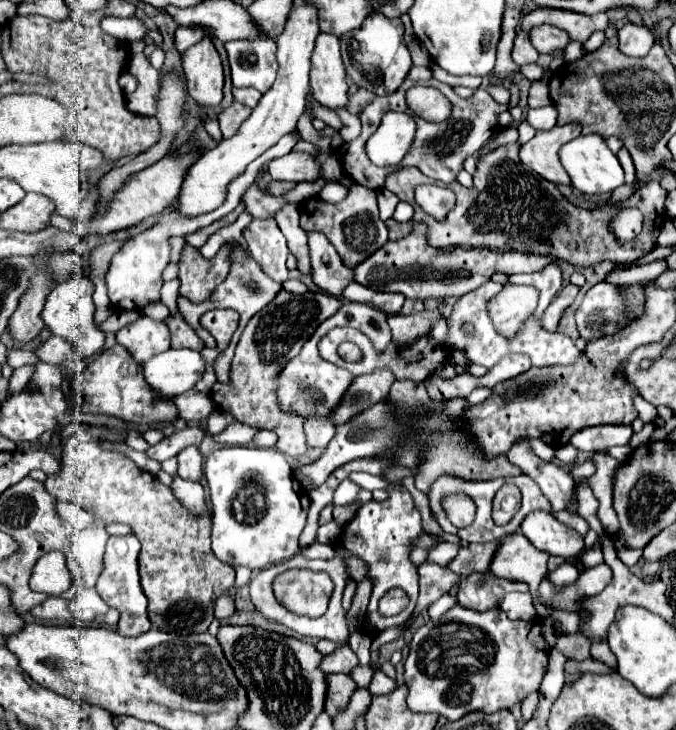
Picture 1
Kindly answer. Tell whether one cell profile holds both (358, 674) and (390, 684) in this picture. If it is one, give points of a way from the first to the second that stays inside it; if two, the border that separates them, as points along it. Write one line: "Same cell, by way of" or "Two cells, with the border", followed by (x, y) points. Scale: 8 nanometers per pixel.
Two cells, with the border (368, 689), (375, 671)

